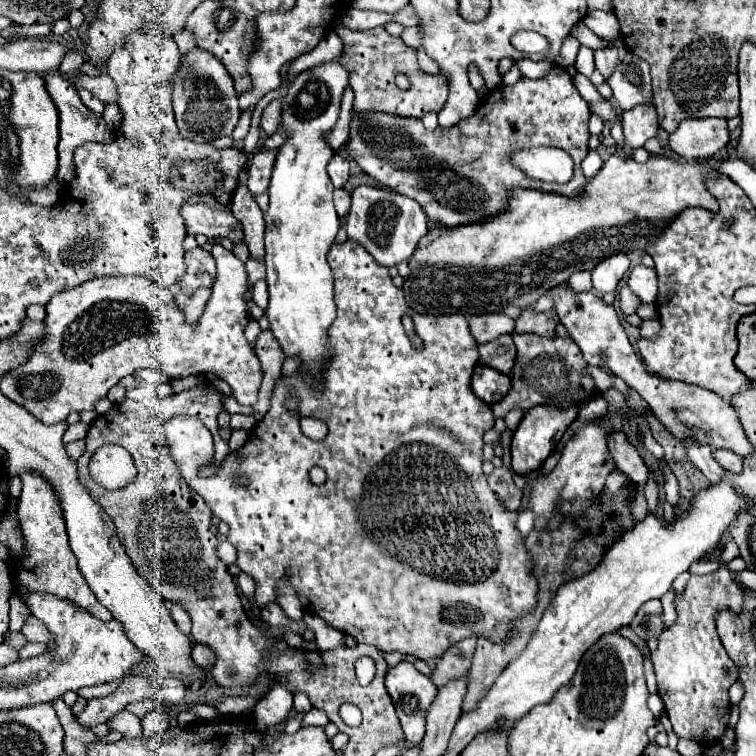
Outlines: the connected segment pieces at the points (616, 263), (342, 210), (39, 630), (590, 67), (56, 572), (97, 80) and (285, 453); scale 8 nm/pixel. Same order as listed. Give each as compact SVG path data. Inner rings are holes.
M624 253L612 255L606 261L598 263L592 269L594 289L600 291L600 293L614 293L616 287L618 287L618 283L620 283L620 279L628 271L628 267L630 267L630 259Z
M336 189L336 191L334 191L334 207L336 207L336 213L338 213L340 219L344 219L344 217L348 215L350 205L352 205L350 193L348 193L346 189Z
M28 615L28 619L26 619L26 623L24 623L24 627L22 627L22 633L24 633L24 637L28 639L28 641L32 641L32 643L44 643L44 645L48 645L48 647L54 647L54 635L46 629L46 625L40 621L40 619L36 619L34 615Z
M580 47L578 51L578 57L576 57L576 69L578 73L590 77L592 71L594 71L594 51L588 49L588 47Z
M24 473L20 479L24 487L18 501L18 523L24 535L24 549L20 555L14 555L10 559L12 563L8 563L12 569L12 581L22 585L30 593L34 591L34 593L56 595L60 599L76 603L96 619L110 621L112 613L98 603L94 593L88 589L80 569L76 567L76 557L66 537L62 509L58 505L58 497L52 491L50 483L46 483L46 479L42 479L40 475L32 475L32 473Z
M102 73L100 77L82 75L80 77L80 85L86 87L90 93L94 93L102 103L116 103L118 101L116 85L114 85L114 81L106 73Z
M346 241L342 245L334 243L328 251L328 263L334 273L334 293L336 293L336 307L338 307L336 313L338 315L328 329L328 343L330 343L332 355L326 361L326 365L322 367L320 375L312 383L308 383L302 369L292 375L282 375L276 381L276 387L270 397L270 409L264 415L264 419L260 423L256 423L256 427L252 429L244 447L240 447L238 451L232 451L224 457L218 475L210 477L210 479L198 477L198 469L214 459L214 443L212 443L210 431L202 425L202 421L198 421L198 417L176 415L176 417L168 419L164 425L164 431L166 431L166 439L168 439L170 453L174 457L174 463L178 465L178 471L180 471L182 479L190 485L190 489L194 489L206 501L212 515L230 527L226 539L238 551L236 565L244 573L248 573L256 583L254 605L266 607L270 603L276 603L276 599L278 599L276 587L284 579L284 569L290 567L292 569L290 585L294 587L306 613L318 615L328 625L352 635L358 643L376 645L378 649L382 649L386 653L400 651L406 655L414 655L418 659L424 659L424 661L434 661L434 659L440 659L448 647L456 645L458 641L462 641L464 637L470 637L470 635L488 635L494 641L502 641L508 637L510 621L516 615L530 611L536 605L538 585L532 575L532 559L526 553L524 539L516 531L518 515L508 513L502 507L498 497L494 493L490 493L486 475L482 473L482 447L484 447L482 435L494 425L494 415L492 415L492 409L482 399L478 399L470 389L470 377L478 363L478 349L476 349L478 343L474 341L474 337L470 337L468 321L462 315L422 315L422 313L412 311L406 305L404 291L392 285L392 277L390 277L388 269L380 267L374 261L374 257L370 257L370 253L366 253L366 249L362 249L362 245L358 245L358 243L352 243L352 241ZM402 315L412 317L414 329L420 335L420 339L424 341L424 349L414 349L410 345L410 341L402 329ZM288 385L296 389L300 415L312 415L312 417L326 421L328 435L324 441L308 439L300 431L298 417L284 409L284 397L286 397ZM314 465L318 465L326 471L326 483L314 485L310 481L308 471ZM242 477L246 477L248 483L240 485L236 481Z

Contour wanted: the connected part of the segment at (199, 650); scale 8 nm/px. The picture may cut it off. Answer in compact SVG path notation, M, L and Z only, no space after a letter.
M194 645L194 649L192 649L192 659L194 659L194 663L200 667L200 669L208 669L210 665L214 665L214 653L208 649L208 647L204 647L204 645Z

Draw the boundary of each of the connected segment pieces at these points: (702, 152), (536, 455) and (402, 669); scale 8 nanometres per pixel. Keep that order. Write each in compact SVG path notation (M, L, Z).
M684 119L670 135L670 149L686 161L708 159L722 151L728 141L726 119Z
M538 407L538 409L532 409L530 413L526 413L512 439L512 471L518 475L528 475L528 473L540 469L542 463L548 459L548 455L556 449L558 441L562 439L568 425L576 419L576 415L578 415L576 407L570 407L566 411Z
M404 661L396 667L390 667L388 673L386 673L386 689L394 701L394 707L396 707L396 715L400 719L400 725L404 729L404 735L406 735L406 741L410 745L418 745L424 737L424 731L426 731L426 713L438 693L436 685L430 681L430 677L422 675L412 663Z

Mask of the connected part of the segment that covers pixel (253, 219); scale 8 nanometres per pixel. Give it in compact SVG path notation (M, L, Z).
M246 183L238 185L232 197L230 209L244 227L244 239L248 241L250 255L262 259L264 257L264 217Z

